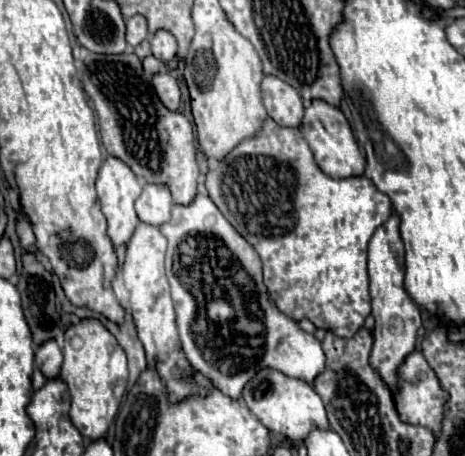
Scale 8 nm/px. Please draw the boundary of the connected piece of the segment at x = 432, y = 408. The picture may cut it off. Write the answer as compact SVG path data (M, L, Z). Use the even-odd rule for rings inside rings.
M414 351L406 357L406 361L402 363L400 371L398 371L398 377L400 377L400 391L394 395L394 401L396 401L396 409L398 409L398 415L404 423L410 423L410 425L422 425L422 427L428 427L436 437L442 429L442 417L444 417L444 403L448 401L448 393L442 389L436 373L432 371L432 367L428 365L428 361L424 359L424 355L420 351Z

